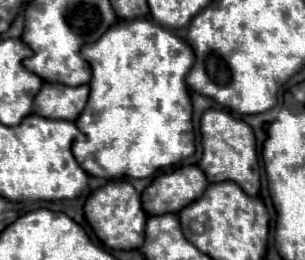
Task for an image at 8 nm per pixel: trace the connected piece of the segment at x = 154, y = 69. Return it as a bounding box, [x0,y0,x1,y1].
[72,19,194,179]

